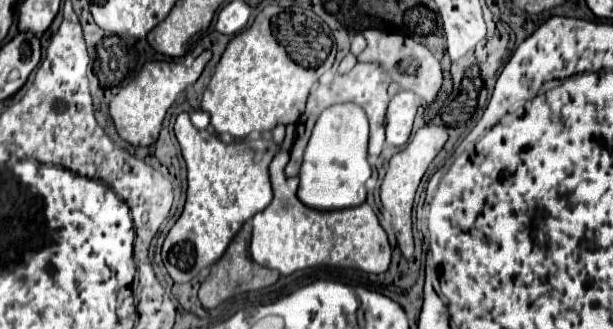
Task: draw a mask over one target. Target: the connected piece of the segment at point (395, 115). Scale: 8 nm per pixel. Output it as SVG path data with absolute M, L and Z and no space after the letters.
M398 92L386 112L386 144L404 146L412 134L412 124L418 108L418 98L412 92Z

